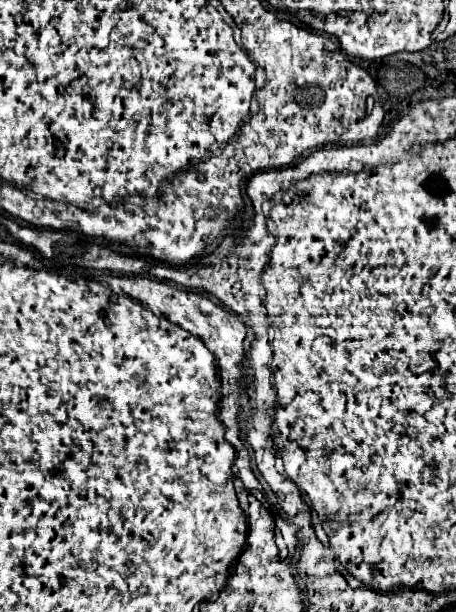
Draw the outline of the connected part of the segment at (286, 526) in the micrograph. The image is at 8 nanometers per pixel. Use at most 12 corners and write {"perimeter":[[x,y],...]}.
{"perimeter":[[281,518],[275,521],[288,550],[294,554],[297,527]]}

